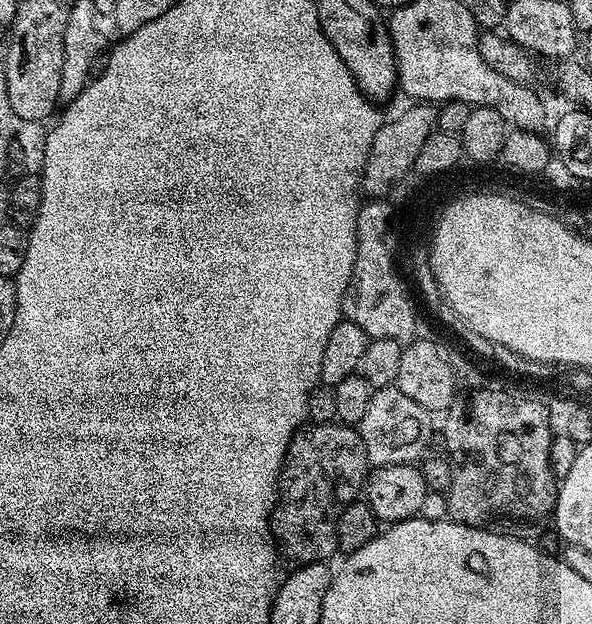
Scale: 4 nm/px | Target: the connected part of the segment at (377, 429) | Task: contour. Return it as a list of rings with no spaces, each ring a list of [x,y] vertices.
[[[397,385],[375,389],[368,400],[364,420],[356,428],[364,440],[366,458],[371,467],[409,466],[417,463],[427,453],[426,445],[430,442],[431,411],[420,408],[416,400],[404,396]]]

